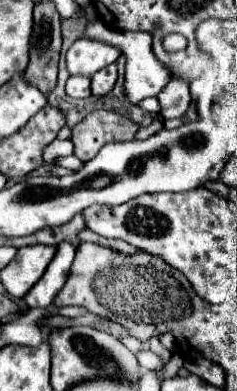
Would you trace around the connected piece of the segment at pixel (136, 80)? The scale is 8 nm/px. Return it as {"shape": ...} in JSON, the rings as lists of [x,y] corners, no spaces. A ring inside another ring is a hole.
{"shape":[[[102,21],[90,23],[84,27],[84,31],[80,33],[80,37],[88,37],[88,39],[98,39],[102,43],[114,45],[118,47],[124,57],[126,57],[126,77],[124,77],[124,97],[130,103],[140,103],[146,97],[156,97],[166,83],[170,81],[170,73],[164,69],[164,65],[154,57],[152,53],[152,37],[148,33],[130,33],[130,31],[114,31],[108,29]]]}

